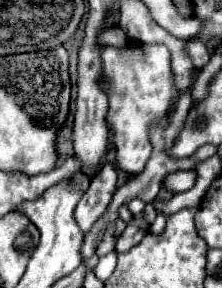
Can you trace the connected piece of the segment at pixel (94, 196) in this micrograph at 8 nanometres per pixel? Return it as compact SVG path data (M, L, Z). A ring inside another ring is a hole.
M104 165L100 173L96 173L96 177L90 181L88 191L78 201L76 211L74 211L74 219L78 227L82 229L82 233L88 233L92 225L100 219L104 209L108 207L116 191L116 181L118 181L118 175L116 175L114 165Z

